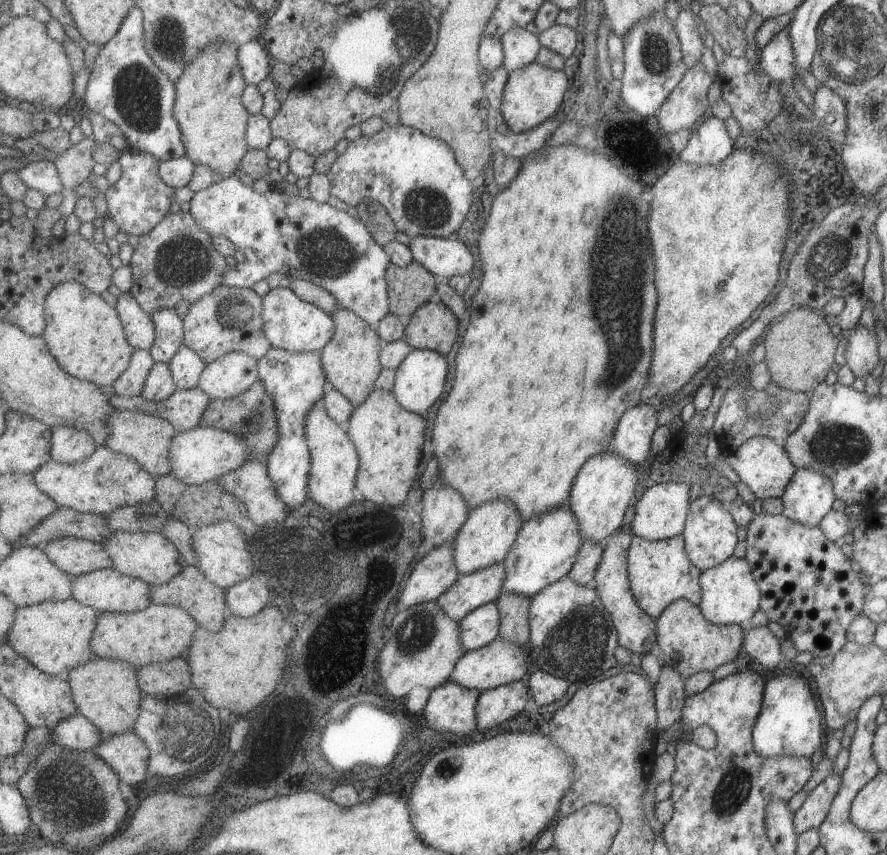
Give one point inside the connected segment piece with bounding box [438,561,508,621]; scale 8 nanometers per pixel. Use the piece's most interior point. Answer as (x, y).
(474, 590)

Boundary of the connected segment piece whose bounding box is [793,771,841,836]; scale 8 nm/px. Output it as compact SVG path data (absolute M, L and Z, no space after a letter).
M833 773L807 794L804 804L794 813L793 823L798 836L807 830L818 829L827 817L841 781L840 776Z

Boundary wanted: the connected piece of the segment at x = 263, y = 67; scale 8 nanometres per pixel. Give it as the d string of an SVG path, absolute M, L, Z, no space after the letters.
M258 39L245 44L240 50L240 64L249 85L259 85L272 76L273 64L268 49Z

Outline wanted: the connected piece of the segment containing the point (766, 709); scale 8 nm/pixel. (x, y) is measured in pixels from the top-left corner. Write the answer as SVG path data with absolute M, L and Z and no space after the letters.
M776 670L773 678L766 681L765 692L763 696L762 710L759 712L758 720L753 728L753 745L756 752L762 756L777 757L782 755L788 756L805 756L811 758L814 751L818 749L822 742L822 714L818 710L818 704L810 692L810 685L804 675L796 672L788 674L779 674Z

